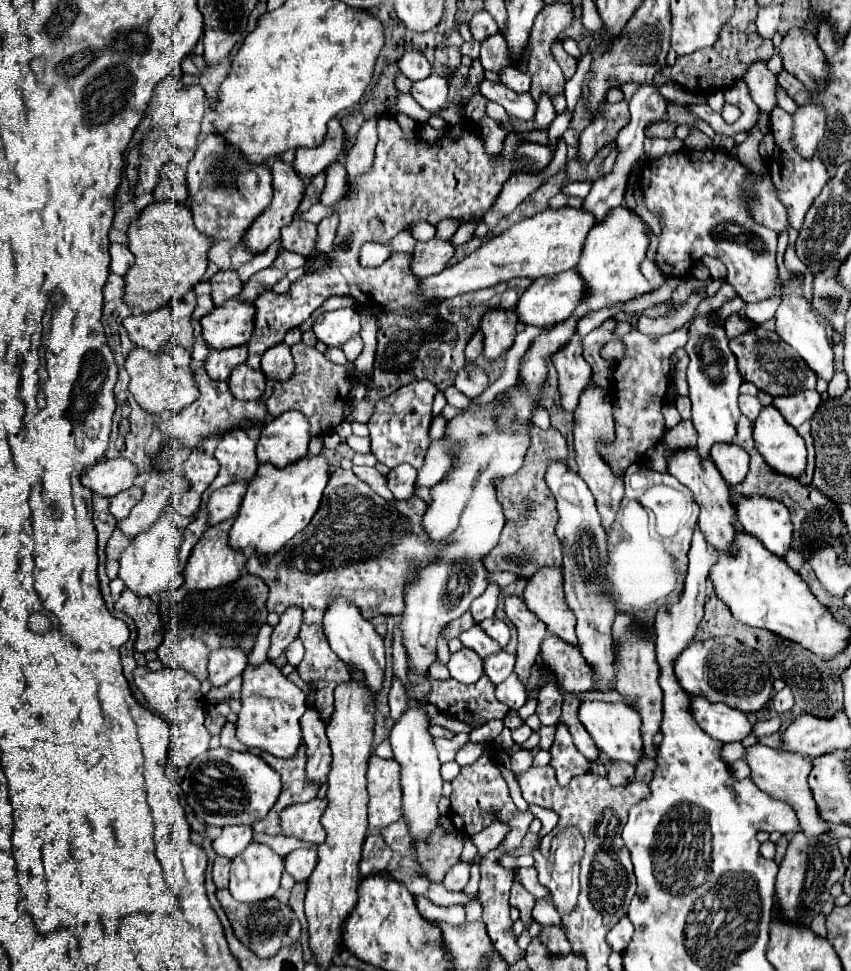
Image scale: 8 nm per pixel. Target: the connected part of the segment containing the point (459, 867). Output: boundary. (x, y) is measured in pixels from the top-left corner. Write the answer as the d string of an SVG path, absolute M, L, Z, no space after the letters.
M456 863L454 867L448 869L442 885L448 889L448 891L462 891L468 883L468 877L470 877L470 867L466 863Z

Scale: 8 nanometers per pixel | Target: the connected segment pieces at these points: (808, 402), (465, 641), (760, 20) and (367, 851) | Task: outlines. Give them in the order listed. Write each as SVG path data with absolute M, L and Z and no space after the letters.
M800 391L796 395L774 397L772 405L792 427L800 427L814 415L816 407L820 405L820 395L816 391Z
M474 625L474 627L468 629L468 631L462 631L462 633L458 635L458 639L460 639L460 643L462 643L464 647L476 651L480 657L486 657L486 655L490 655L490 653L494 653L494 651L500 651L498 643L494 643L494 639L490 639L490 637L480 629L480 625Z
M770 5L770 7L760 7L758 17L756 17L758 33L760 33L764 39L772 39L772 35L776 33L778 21L780 21L780 7L778 7L778 5L774 5L774 7L772 7L772 5Z
M368 835L362 849L360 877L366 879L370 875L386 873L390 859L392 859L392 849L384 843L384 839L380 835Z

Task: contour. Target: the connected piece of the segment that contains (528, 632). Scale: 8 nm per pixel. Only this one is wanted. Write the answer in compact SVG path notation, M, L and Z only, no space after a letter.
M506 595L504 599L504 613L510 623L518 629L518 651L516 651L516 673L526 683L530 677L530 669L538 659L540 645L546 637L546 625L526 607L522 599L516 595Z

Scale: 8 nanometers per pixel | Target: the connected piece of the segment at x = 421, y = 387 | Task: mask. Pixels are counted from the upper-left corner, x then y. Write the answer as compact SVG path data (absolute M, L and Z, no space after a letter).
M418 381L394 391L386 399L378 401L378 407L368 421L370 429L370 451L386 467L396 467L400 463L410 463L420 469L428 451L428 429L432 421L432 391L438 391L434 383Z

